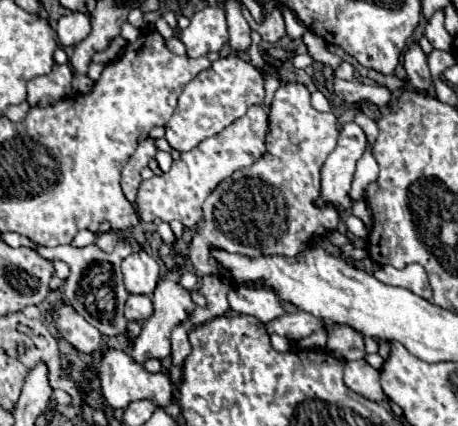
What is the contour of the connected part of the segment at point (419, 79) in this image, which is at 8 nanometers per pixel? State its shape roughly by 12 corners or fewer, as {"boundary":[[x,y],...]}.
{"boundary":[[419,43],[405,53],[407,81],[427,93],[431,73]]}

